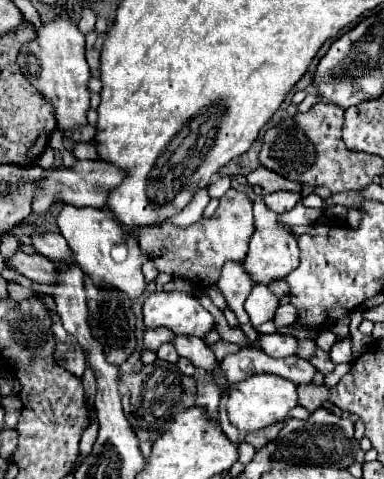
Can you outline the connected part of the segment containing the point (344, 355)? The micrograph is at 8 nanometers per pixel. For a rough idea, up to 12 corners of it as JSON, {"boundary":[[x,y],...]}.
{"boundary":[[351,336],[337,340],[329,356],[339,362],[351,362]]}

